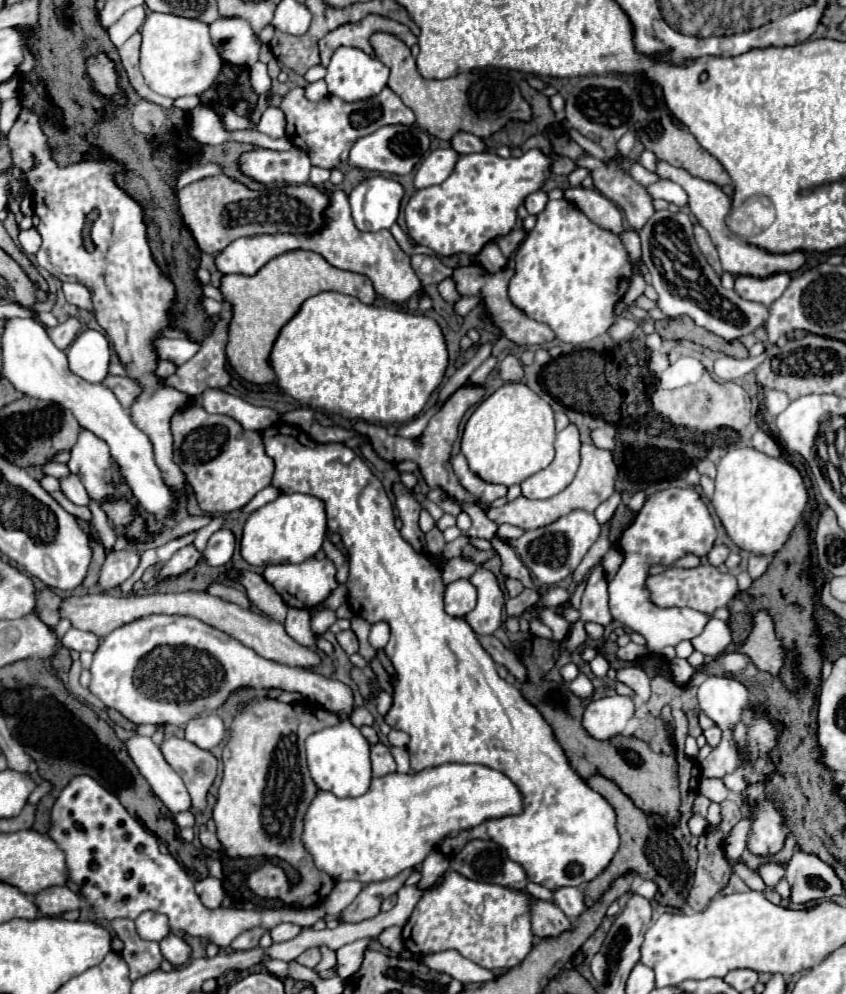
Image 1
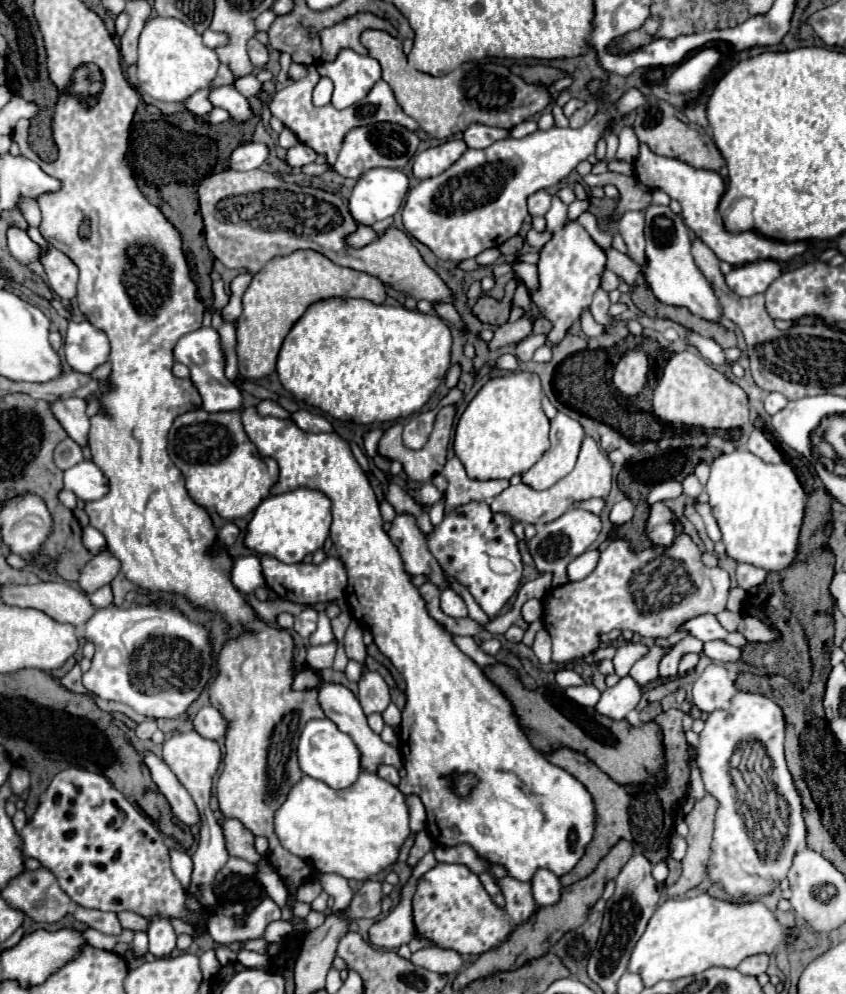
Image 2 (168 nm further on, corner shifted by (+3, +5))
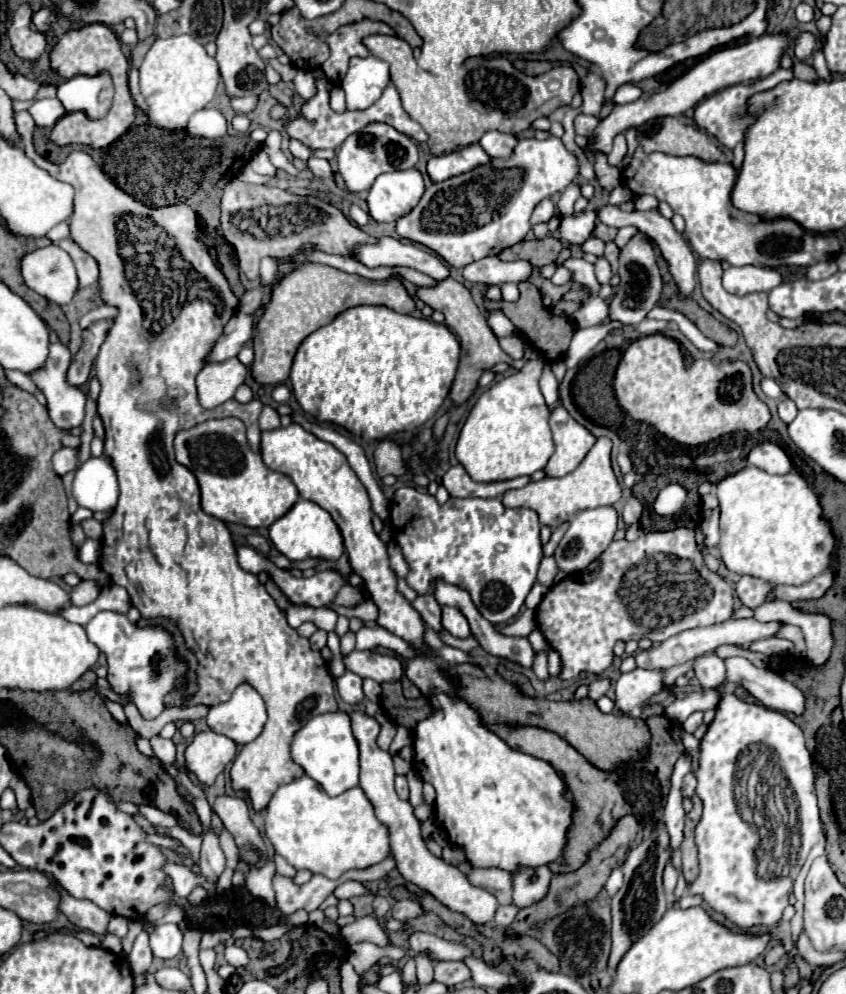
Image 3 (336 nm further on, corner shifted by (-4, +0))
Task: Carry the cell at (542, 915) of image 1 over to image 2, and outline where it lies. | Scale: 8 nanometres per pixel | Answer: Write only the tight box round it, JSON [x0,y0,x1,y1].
[497,877,537,925]

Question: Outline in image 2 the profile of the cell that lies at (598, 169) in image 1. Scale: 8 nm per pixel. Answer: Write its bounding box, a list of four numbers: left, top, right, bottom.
[619,211,645,265]

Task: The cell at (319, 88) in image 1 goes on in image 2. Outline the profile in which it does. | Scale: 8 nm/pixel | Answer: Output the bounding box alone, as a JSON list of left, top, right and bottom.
[313,77,333,105]

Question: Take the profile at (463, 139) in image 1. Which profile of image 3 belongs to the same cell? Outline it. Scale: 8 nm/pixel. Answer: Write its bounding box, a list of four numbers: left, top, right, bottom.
[478,130,518,158]

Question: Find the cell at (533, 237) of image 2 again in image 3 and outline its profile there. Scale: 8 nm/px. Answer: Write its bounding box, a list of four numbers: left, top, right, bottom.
[598,204,698,298]

